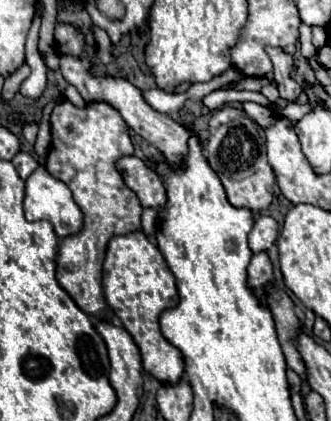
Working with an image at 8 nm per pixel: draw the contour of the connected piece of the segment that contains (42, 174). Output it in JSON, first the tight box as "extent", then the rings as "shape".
{"extent":[25,167,83,237],"shape":[[[39,167],[27,181],[25,181],[25,217],[27,221],[35,221],[35,219],[47,219],[57,237],[71,237],[73,233],[81,233],[81,225],[83,225],[83,213],[77,207],[77,203],[73,201],[73,195],[69,191],[69,187],[65,183],[61,183],[59,179],[51,177],[45,167]]]}

